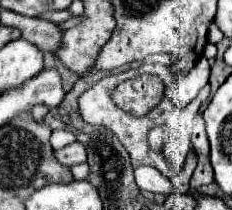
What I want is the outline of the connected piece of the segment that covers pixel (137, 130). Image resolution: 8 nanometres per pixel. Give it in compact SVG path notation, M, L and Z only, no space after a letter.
M143 64L143 66L135 68L135 70L129 70L129 72L123 72L123 74L111 74L111 76L107 76L107 78L99 80L93 88L89 88L87 92L81 94L81 98L79 98L79 110L81 110L81 116L83 116L85 122L107 126L107 128L111 128L111 130L117 134L117 138L123 142L123 146L127 148L127 152L129 152L129 156L131 156L133 168L137 168L137 166L141 166L141 164L149 164L149 166L157 168L161 174L165 174L167 178L173 178L173 176L177 176L175 168L165 160L165 156L163 156L161 150L151 150L151 148L149 148L149 140L147 140L149 130L155 128L155 126L159 126L159 124L163 124L165 112L169 112L169 110L173 108L171 98L169 98L169 96L163 96L163 100L161 100L151 112L147 112L145 116L135 116L135 114L131 114L131 112L125 112L125 110L119 108L119 106L113 102L113 98L111 98L111 92L113 92L121 82L125 82L125 80L129 80L129 78L133 78L133 76L141 76L141 74L157 74L157 76L165 82L165 86L173 86L173 80L177 80L177 76L175 76L175 72L173 72L171 66L165 66L165 64Z

